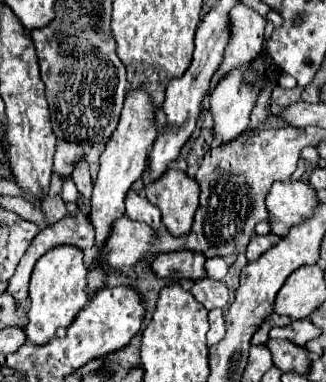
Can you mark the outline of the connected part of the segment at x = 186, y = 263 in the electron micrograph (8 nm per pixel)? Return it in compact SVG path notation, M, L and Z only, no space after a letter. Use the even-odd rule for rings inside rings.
M171 251L171 253L159 253L157 259L153 261L153 273L157 277L171 277L175 281L181 279L203 279L207 277L205 271L205 261L203 253L197 251Z

